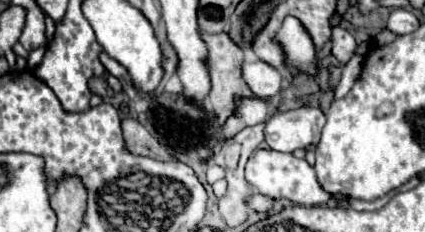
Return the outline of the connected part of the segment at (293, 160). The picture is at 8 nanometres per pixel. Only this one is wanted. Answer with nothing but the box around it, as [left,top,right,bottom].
[246,149,330,205]

